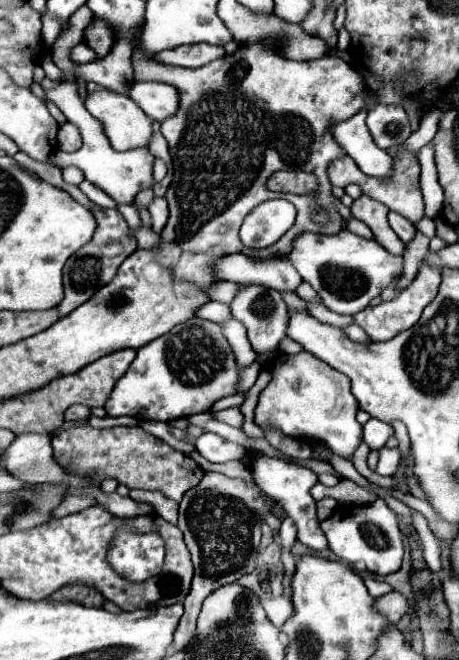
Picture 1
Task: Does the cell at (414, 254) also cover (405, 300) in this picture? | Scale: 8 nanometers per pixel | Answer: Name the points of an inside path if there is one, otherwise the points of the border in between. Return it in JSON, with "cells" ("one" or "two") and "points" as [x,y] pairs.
{"cells":"two","points":[[397,294],[400,291],[403,291],[416,278],[419,268],[421,267],[421,264],[423,262]]}

